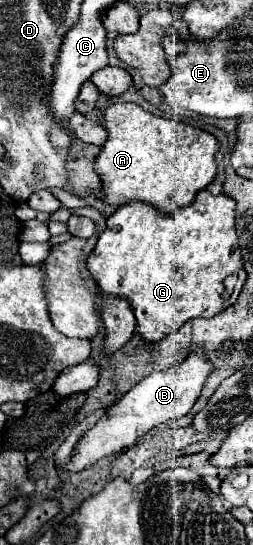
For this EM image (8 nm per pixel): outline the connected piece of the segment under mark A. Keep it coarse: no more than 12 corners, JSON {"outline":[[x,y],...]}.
{"outline":[[120,102],[96,158],[108,204],[188,206],[220,140]]}

